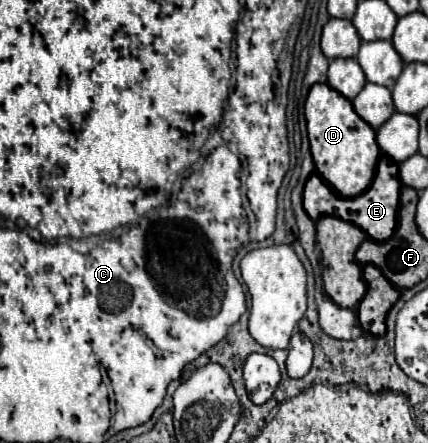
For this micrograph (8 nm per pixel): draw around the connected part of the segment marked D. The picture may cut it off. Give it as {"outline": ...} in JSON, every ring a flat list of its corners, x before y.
{"outline":[[317,83,311,87,305,101,305,119,311,153,319,175,343,197,357,197,363,193,371,185,381,153,375,143,375,129,369,123,363,123,363,119,355,115,351,101,327,83]]}

